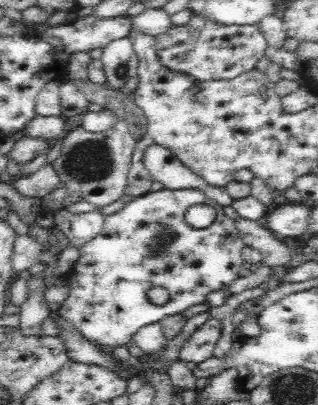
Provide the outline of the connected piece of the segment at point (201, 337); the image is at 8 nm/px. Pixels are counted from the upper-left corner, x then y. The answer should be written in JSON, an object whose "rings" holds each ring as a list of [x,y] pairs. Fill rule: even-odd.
{"rings":[[[210,316],[208,320],[201,325],[183,344],[179,352],[179,358],[182,361],[194,361],[194,363],[202,363],[206,359],[210,359],[216,341],[220,339],[222,330],[220,328],[220,320]]]}

